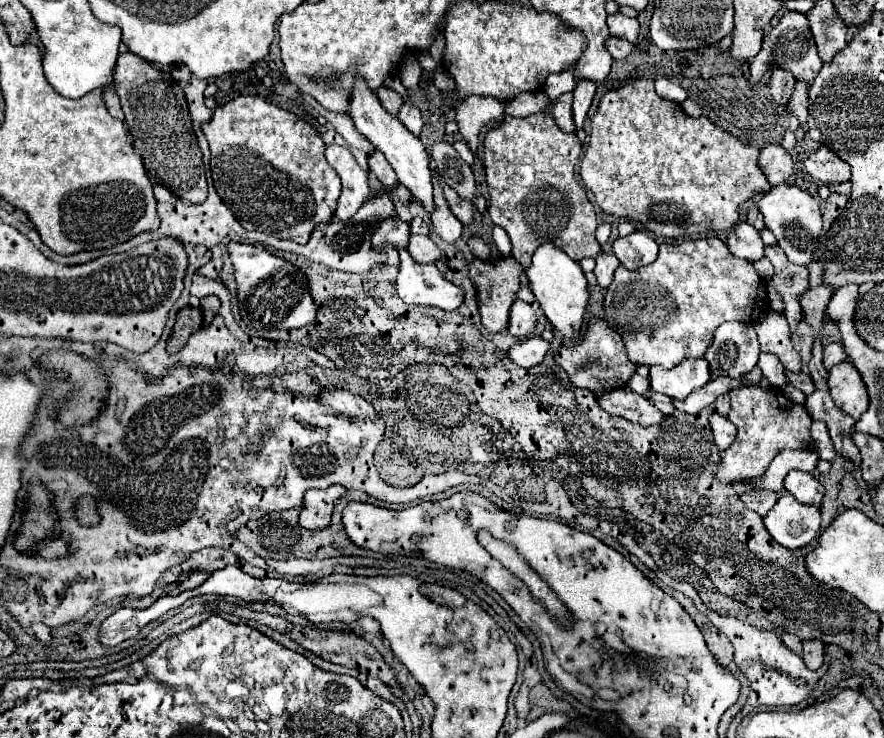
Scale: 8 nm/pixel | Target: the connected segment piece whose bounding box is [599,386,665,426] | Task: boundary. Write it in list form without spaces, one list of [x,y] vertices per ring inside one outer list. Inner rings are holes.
[[[625,386],[621,390],[611,390],[609,394],[603,394],[599,398],[599,406],[613,416],[621,416],[629,422],[637,422],[643,426],[665,422],[665,414],[649,398],[635,394]]]

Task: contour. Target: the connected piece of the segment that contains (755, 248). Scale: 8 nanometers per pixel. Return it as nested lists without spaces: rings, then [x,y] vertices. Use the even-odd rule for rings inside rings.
[[[741,222],[739,226],[733,228],[733,232],[727,236],[727,246],[737,258],[743,258],[749,262],[761,260],[763,248],[765,248],[759,232],[753,226],[749,226],[747,222]]]

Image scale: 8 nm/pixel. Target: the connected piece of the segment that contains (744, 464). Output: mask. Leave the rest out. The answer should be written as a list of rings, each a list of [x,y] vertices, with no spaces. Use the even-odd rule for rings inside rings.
[[[741,386],[729,392],[729,400],[731,410],[727,418],[737,426],[737,438],[725,452],[721,452],[721,462],[715,474],[719,482],[735,484],[735,482],[759,480],[767,472],[777,452],[785,448],[813,450],[813,438],[811,438],[813,420],[809,412],[801,404],[789,400],[781,390],[777,388],[763,390],[761,386]]]

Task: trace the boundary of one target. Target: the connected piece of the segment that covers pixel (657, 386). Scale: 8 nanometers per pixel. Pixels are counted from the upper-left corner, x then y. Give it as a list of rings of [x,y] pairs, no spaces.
[[[687,358],[671,370],[653,366],[649,374],[649,382],[655,392],[681,400],[681,402],[693,390],[703,388],[709,380],[711,380],[711,372],[709,372],[709,364],[705,358],[695,358],[695,360]]]

